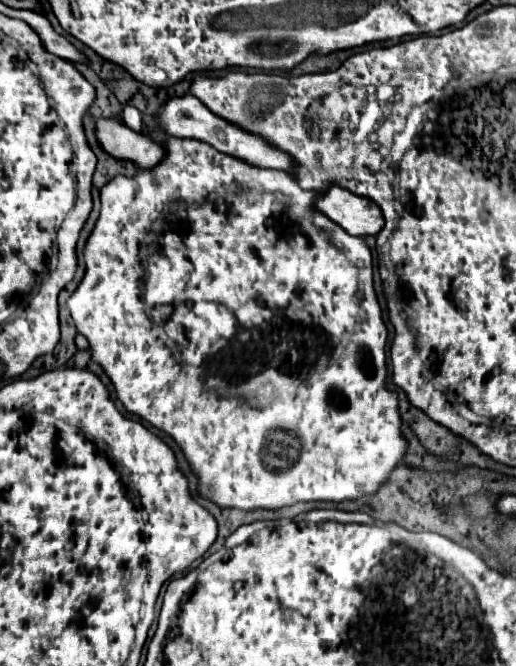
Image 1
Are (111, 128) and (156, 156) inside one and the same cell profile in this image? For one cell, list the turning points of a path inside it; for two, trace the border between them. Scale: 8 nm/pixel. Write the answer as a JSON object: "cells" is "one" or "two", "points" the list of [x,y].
{"cells":"one","points":[[149,159]]}

